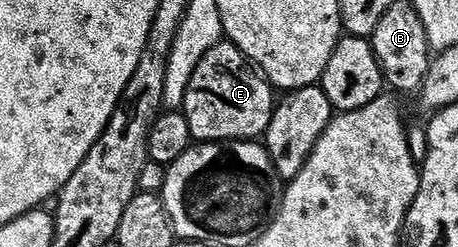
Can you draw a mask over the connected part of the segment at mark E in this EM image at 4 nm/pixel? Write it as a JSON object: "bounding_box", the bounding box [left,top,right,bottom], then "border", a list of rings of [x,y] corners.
{"bounding_box":[181,41,277,144],"border":[[[230,41],[216,44],[197,65],[181,111],[189,123],[189,129],[194,142],[205,144],[207,142],[232,141],[232,140],[258,140],[265,134],[270,126],[274,111],[277,106],[275,90],[259,69],[243,55],[242,51]]]}

